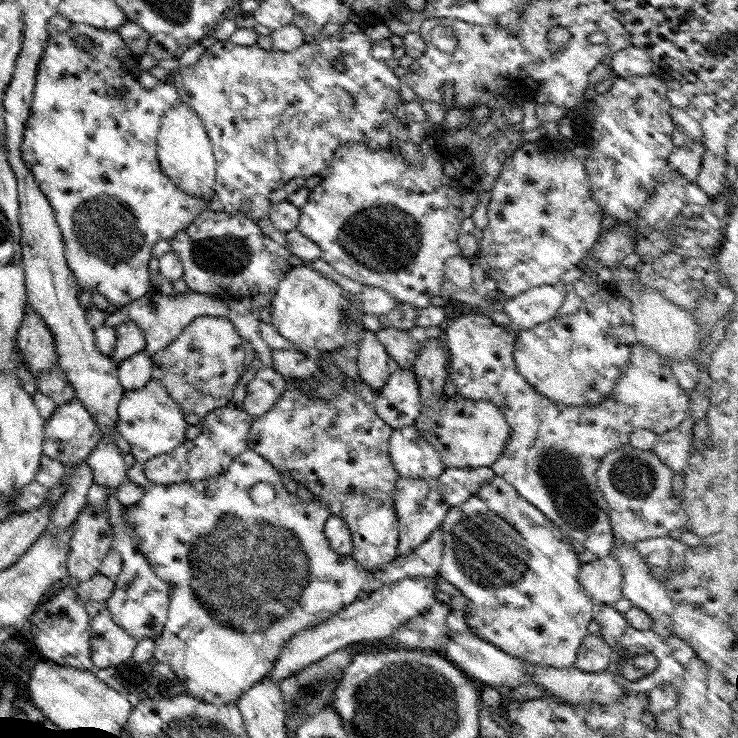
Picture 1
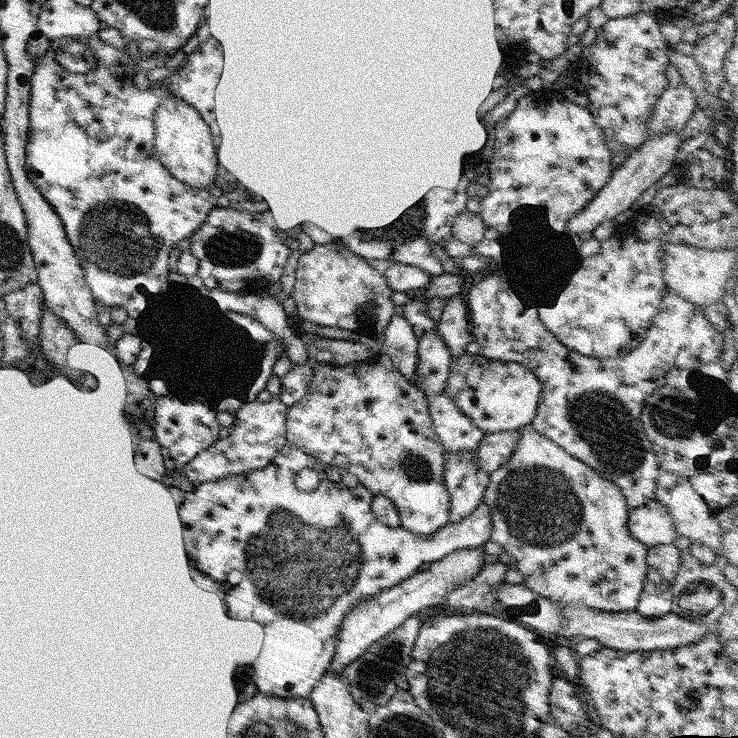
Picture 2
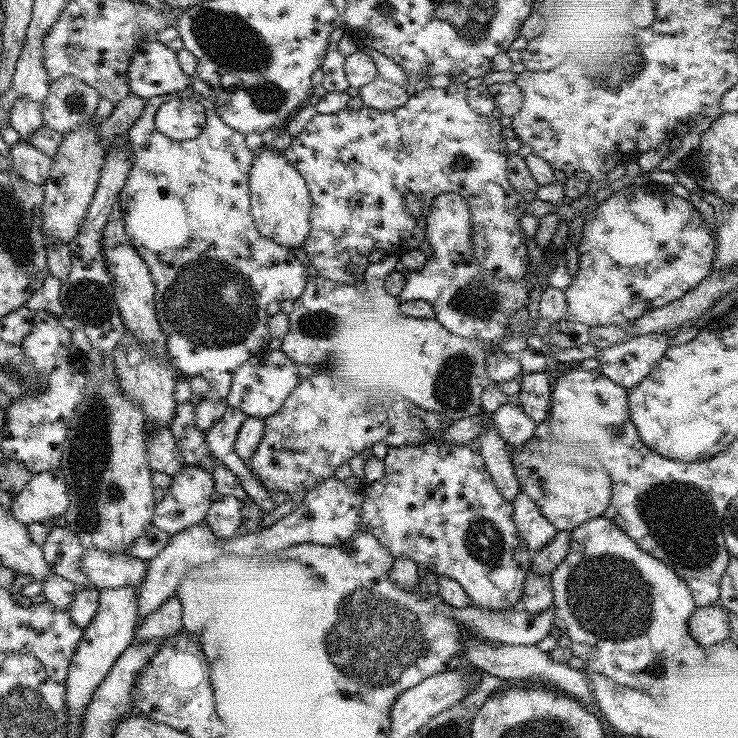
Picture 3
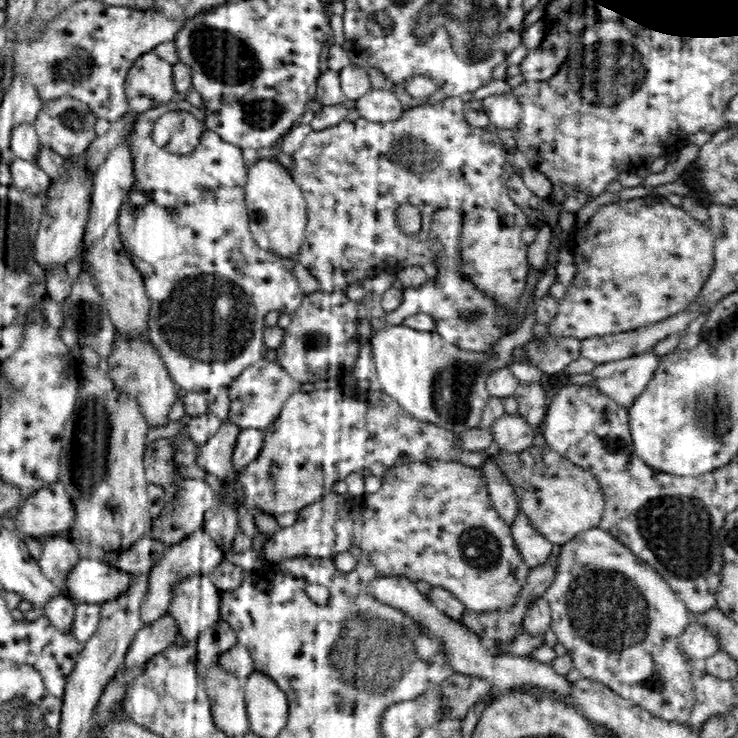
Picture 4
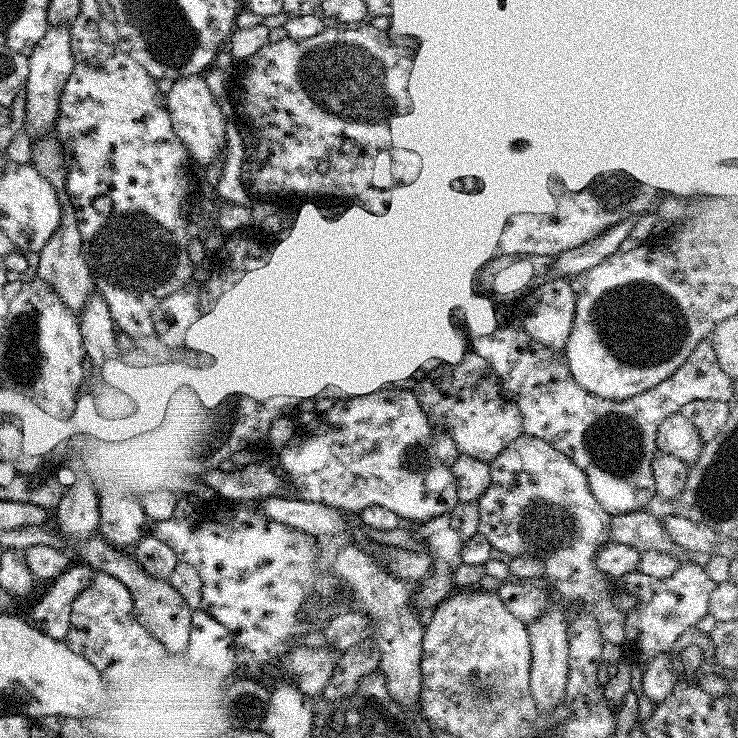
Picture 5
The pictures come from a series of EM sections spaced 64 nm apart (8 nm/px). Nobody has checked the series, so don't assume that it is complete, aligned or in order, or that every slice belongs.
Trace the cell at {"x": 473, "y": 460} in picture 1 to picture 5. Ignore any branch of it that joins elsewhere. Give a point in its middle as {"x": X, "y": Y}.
{"x": 463, "y": 397}

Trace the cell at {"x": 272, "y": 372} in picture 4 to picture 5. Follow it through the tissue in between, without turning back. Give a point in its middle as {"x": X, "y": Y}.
{"x": 175, "y": 321}

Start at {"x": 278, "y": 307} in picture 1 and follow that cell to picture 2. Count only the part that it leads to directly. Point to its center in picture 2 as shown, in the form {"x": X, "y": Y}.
{"x": 334, "y": 288}

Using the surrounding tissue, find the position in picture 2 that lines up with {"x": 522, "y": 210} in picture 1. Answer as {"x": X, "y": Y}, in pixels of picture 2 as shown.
{"x": 527, "y": 166}

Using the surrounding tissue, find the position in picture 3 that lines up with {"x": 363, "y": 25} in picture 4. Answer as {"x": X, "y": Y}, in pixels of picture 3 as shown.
{"x": 368, "y": 11}

